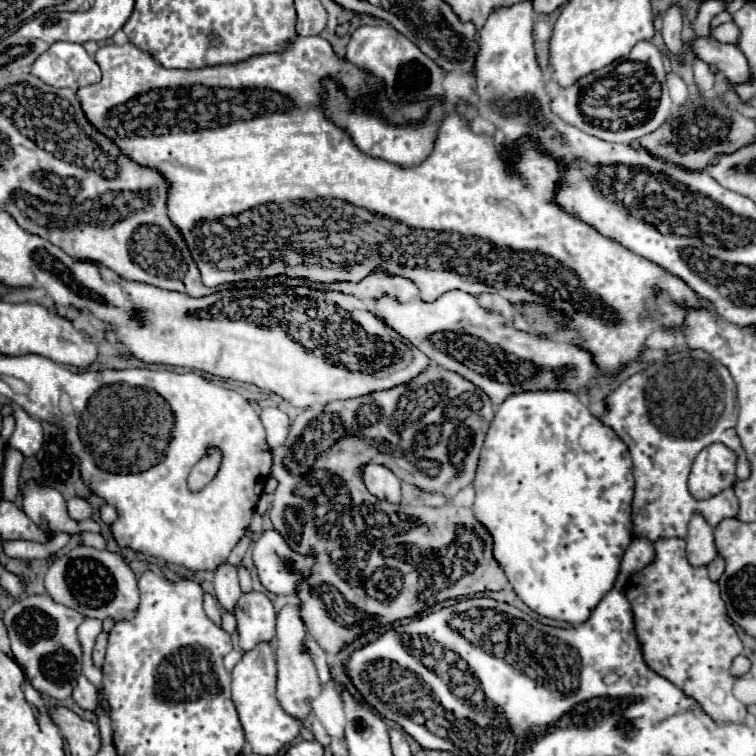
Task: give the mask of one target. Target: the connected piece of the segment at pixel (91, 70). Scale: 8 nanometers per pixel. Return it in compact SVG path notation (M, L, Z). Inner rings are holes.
M55 42L31 66L33 74L55 88L83 88L101 80L101 68L83 44Z

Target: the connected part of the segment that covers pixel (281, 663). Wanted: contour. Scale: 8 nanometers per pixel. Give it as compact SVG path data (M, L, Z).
M299 602L285 604L281 608L281 612L277 614L277 628L275 630L277 630L277 634L275 634L275 640L277 640L277 700L281 702L285 712L289 712L301 720L311 712L311 702L319 696L321 684L319 684L315 662L305 648L309 632L307 632L303 618L301 618L301 604Z

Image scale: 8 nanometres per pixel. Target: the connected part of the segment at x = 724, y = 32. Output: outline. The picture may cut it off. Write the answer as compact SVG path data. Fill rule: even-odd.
M727 22L727 24L721 24L717 28L711 28L711 36L719 42L727 42L727 44L735 44L737 42L737 26L733 22Z

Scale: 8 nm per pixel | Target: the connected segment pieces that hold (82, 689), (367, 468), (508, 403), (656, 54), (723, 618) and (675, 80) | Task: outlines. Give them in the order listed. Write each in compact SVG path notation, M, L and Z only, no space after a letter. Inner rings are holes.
M81 674L79 676L79 680L77 680L77 686L75 686L75 690L73 690L73 700L81 706L81 708L85 708L85 710L95 710L95 706L97 706L97 690L95 690L95 686L85 678L85 674Z
M369 462L361 468L361 480L373 496L393 504L399 502L401 484L399 484L399 478L389 468Z
M525 392L509 396L495 412L485 436L475 478L477 520L493 534L493 554L517 596L537 614L581 624L615 586L621 560L633 540L633 464L629 448L569 392Z
M639 42L639 44L631 50L631 54L629 54L625 60L647 64L647 70L651 70L651 74L657 72L657 68L653 68L653 66L661 66L661 68L659 68L659 76L665 76L661 50L659 50L655 44L651 44L651 42Z
M659 538L653 542L655 558L643 570L633 572L629 582L625 584L625 596L633 610L635 634L643 652L645 664L657 672L659 676L673 682L683 694L693 698L707 716L711 716L717 724L745 724L749 718L747 706L733 698L735 676L731 676L733 658L743 652L743 642L727 616L727 604L721 598L719 584L713 582L707 574L707 566L691 566L685 552L683 538ZM717 690L725 694L725 698L711 698Z
M671 72L671 74L667 74L667 86L669 86L671 100L677 106L683 106L685 100L687 100L687 84L675 72Z

